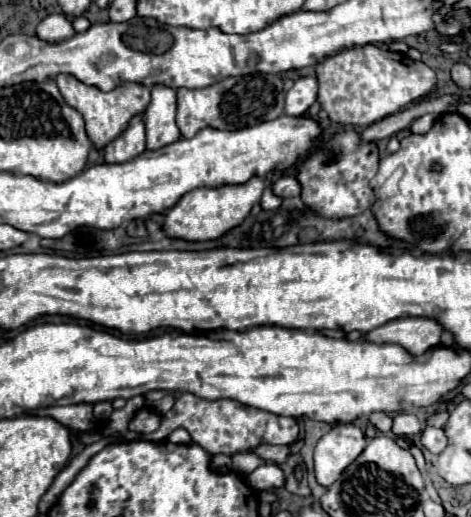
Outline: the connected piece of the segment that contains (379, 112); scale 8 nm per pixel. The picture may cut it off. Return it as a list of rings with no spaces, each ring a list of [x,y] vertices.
[[[362,45],[344,49],[318,63],[316,81],[318,103],[328,113],[330,121],[368,127],[428,95],[434,89],[436,75],[428,65],[422,61],[412,61],[404,53],[384,51],[376,45]]]

